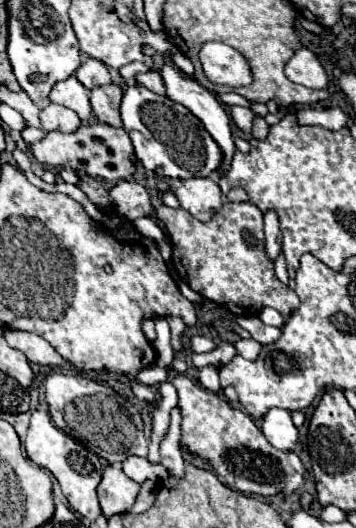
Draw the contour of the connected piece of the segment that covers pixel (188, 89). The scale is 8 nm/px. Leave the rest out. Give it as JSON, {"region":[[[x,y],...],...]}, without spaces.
{"region":[[[171,62],[163,64],[163,70],[161,70],[161,76],[163,76],[163,82],[165,82],[165,88],[167,88],[167,96],[173,100],[173,102],[179,102],[183,104],[193,116],[197,116],[201,120],[201,124],[205,126],[205,130],[211,134],[211,138],[217,142],[219,150],[223,152],[223,160],[221,160],[221,166],[217,168],[217,172],[223,176],[227,170],[229,170],[229,164],[231,164],[231,158],[235,154],[235,144],[233,144],[233,136],[231,136],[231,128],[229,128],[229,116],[227,112],[223,110],[223,106],[219,104],[219,100],[215,98],[215,94],[211,94],[207,88],[203,88],[197,80],[193,78],[187,78],[185,74],[181,74]]]}

